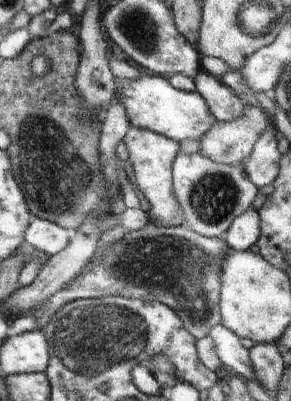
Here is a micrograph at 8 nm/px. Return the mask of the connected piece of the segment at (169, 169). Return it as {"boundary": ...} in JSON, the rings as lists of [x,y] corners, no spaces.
{"boundary":[[[132,126],[127,131],[124,143],[135,173],[135,182],[149,201],[148,219],[153,219],[155,226],[158,227],[182,226],[182,207],[178,205],[173,185],[174,161],[180,153],[180,143],[162,134],[154,133],[153,130],[142,129],[138,126]]]}

